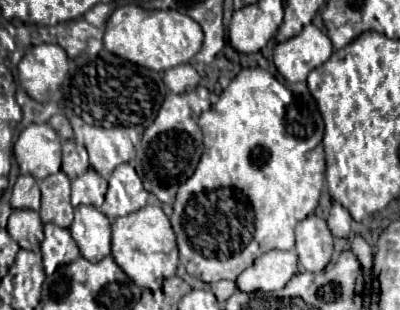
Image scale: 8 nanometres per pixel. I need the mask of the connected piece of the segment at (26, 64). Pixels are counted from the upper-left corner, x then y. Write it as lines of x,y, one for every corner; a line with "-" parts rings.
38,44
18,64
20,86
38,102
48,102
64,82
66,74
68,56
58,44

